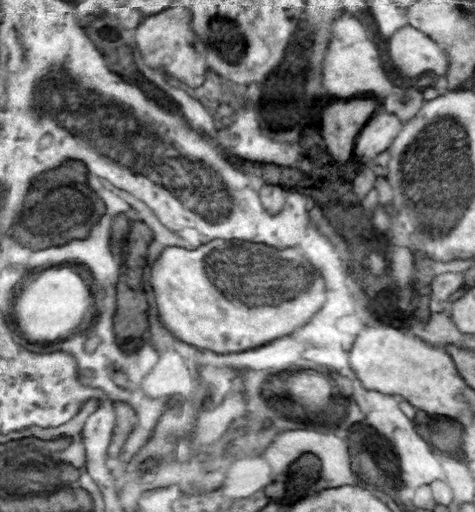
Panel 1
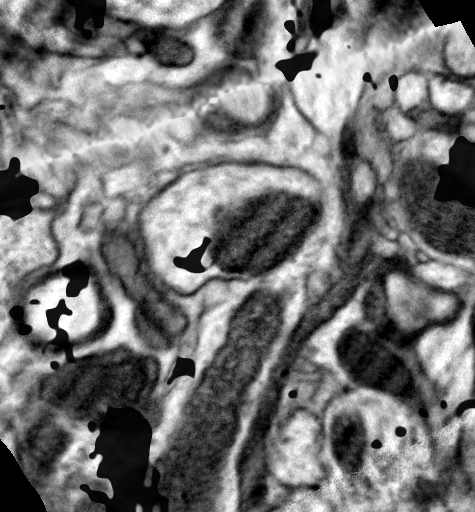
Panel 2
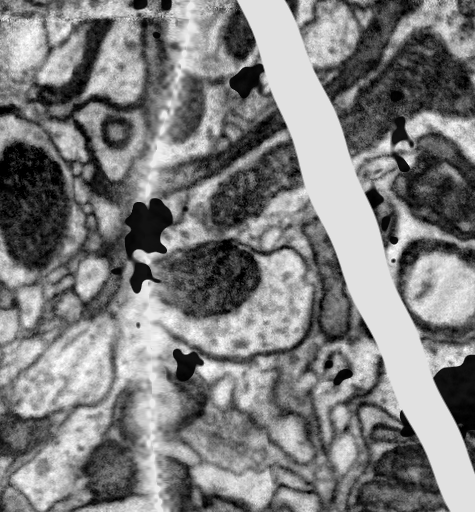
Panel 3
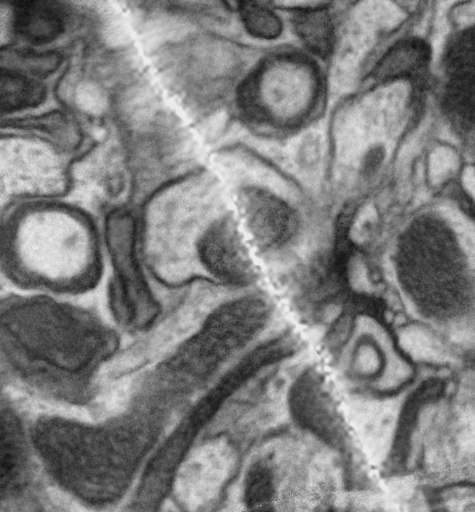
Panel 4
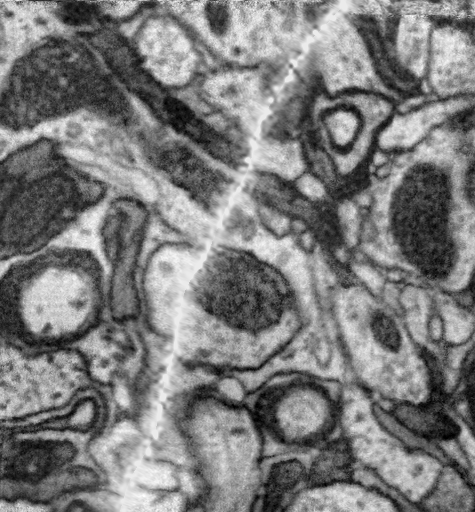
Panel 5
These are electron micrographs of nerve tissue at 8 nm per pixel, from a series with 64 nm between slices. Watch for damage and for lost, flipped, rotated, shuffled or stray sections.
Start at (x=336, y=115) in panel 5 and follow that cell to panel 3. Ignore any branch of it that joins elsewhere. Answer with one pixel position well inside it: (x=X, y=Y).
(x=117, y=132)

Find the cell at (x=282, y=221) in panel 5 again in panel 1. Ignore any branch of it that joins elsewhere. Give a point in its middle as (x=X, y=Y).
(x=273, y=198)

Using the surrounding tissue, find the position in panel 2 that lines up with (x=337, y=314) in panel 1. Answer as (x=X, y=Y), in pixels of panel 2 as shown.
(x=320, y=161)

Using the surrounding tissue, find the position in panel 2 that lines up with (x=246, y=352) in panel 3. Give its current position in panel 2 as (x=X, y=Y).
(x=185, y=177)

